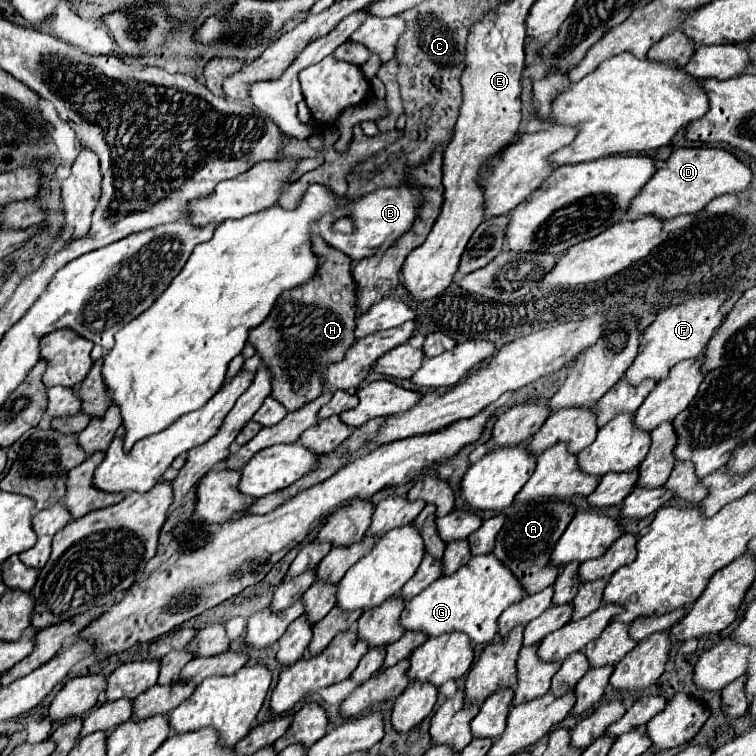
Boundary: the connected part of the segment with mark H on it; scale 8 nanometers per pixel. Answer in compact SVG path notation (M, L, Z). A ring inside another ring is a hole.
M317 227L313 229L311 241L321 265L317 275L309 283L281 293L271 315L259 327L251 329L249 335L249 343L271 371L273 397L279 399L287 411L295 411L323 393L325 367L341 361L355 341L357 287L351 275L351 259L329 247Z

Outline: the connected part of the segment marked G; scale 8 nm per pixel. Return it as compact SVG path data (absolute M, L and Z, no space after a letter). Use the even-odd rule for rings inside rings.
M479 555L479 557L471 557L469 563L463 565L459 571L455 571L453 575L439 577L427 589L423 589L417 597L407 601L399 623L405 631L423 633L427 637L439 637L443 633L459 631L471 639L471 645L489 645L497 633L497 619L499 619L501 611L519 603L519 599L523 599L523 595L525 593L523 593L519 581L515 579L515 575L507 567L503 567L503 563L499 563L499 559L495 559L495 555Z

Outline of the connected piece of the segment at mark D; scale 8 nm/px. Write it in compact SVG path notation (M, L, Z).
M681 147L673 151L665 165L655 171L649 183L633 199L627 217L639 219L639 215L657 215L659 219L671 219L683 213L699 213L719 195L741 193L749 189L751 181L753 171L729 151L715 147Z

